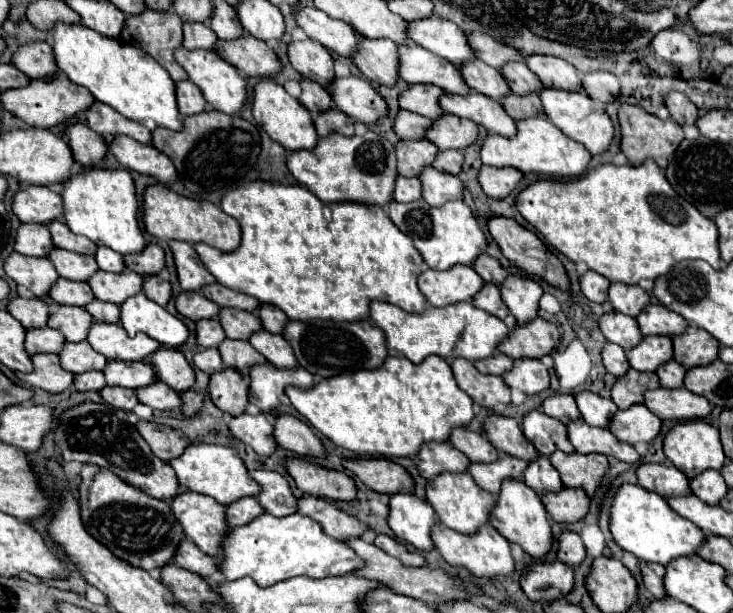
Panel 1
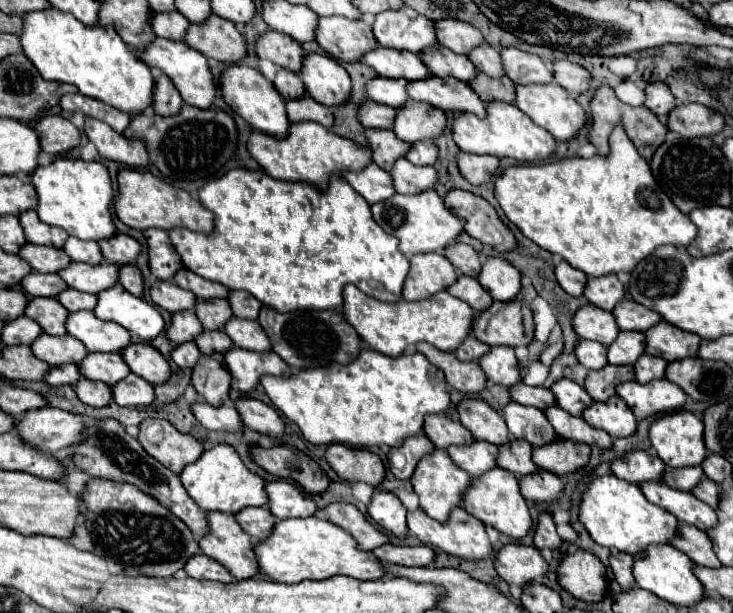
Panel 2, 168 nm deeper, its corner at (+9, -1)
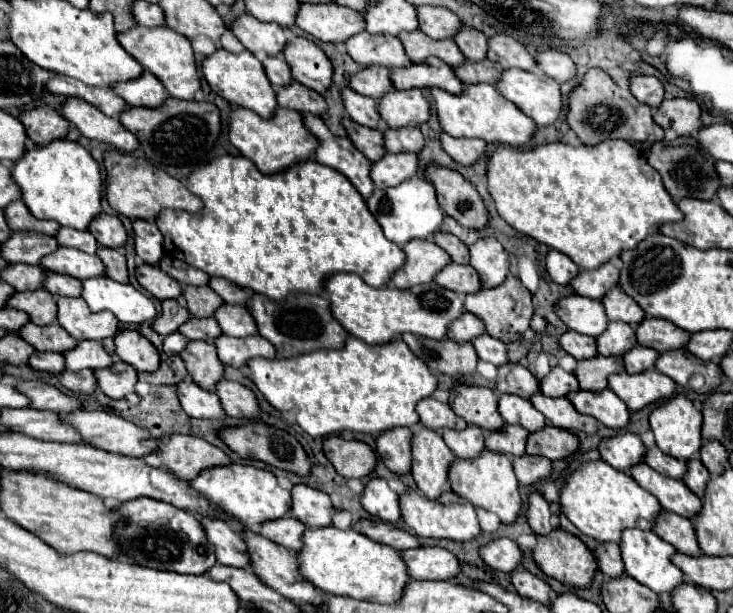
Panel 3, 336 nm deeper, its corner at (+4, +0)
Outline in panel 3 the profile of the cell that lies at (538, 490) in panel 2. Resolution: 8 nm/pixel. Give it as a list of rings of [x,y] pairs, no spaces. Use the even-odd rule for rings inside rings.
[[[523,454],[517,458],[511,458],[511,462],[513,462],[519,484],[523,484],[523,486],[537,484],[541,478],[547,478],[551,474],[551,460],[547,460],[543,456]]]

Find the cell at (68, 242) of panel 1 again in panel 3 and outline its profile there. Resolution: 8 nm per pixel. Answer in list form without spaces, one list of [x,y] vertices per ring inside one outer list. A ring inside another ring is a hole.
[[[15,200],[3,208],[7,226],[11,230],[31,230],[31,232],[41,232],[41,234],[51,234],[55,236],[59,230],[59,222],[55,220],[37,220],[31,216],[31,212],[23,206],[23,200]]]

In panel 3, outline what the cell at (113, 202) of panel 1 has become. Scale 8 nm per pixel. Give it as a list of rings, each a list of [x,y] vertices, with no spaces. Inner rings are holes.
[[[61,138],[45,146],[27,148],[23,158],[15,160],[11,178],[19,186],[25,206],[39,220],[57,220],[61,226],[87,230],[91,218],[101,212],[101,170],[79,142]]]

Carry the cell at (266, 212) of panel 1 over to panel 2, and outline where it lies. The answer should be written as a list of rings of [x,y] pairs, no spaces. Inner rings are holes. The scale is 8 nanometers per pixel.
[[[234,169],[228,171],[226,175],[222,175],[220,179],[214,179],[214,183],[206,183],[206,187],[202,187],[202,191],[198,193],[202,205],[206,209],[210,209],[214,213],[214,233],[212,235],[194,235],[188,229],[172,229],[170,231],[170,239],[174,243],[174,247],[178,249],[184,267],[188,267],[190,271],[194,271],[196,275],[202,275],[204,279],[222,283],[230,289],[240,289],[240,291],[248,291],[252,293],[256,299],[260,299],[260,303],[276,309],[278,313],[290,313],[296,309],[338,309],[342,307],[342,291],[346,285],[356,285],[360,291],[364,291],[366,295],[378,299],[378,301],[386,301],[386,303],[398,303],[402,299],[402,287],[404,287],[404,279],[408,275],[408,259],[398,251],[398,239],[394,239],[392,235],[388,235],[374,219],[370,213],[370,205],[366,203],[366,199],[362,195],[358,195],[344,179],[334,177],[334,185],[330,185],[326,191],[318,191],[312,185],[306,183],[290,183],[290,181],[278,181],[268,177],[262,171],[248,171],[248,169]]]

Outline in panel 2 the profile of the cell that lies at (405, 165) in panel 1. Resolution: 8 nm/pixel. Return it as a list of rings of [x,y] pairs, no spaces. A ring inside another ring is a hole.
[[[368,129],[366,131],[368,145],[374,151],[374,163],[382,167],[384,171],[390,171],[396,163],[396,159],[406,157],[406,153],[412,149],[410,143],[398,139],[394,131],[384,129]]]

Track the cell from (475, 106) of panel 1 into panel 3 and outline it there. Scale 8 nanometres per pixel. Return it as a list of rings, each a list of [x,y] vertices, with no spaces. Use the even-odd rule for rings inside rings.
[[[425,58],[421,64],[411,62],[407,68],[391,68],[391,84],[397,90],[409,90],[411,86],[421,90],[439,86],[451,94],[459,94],[463,90],[459,78],[455,78],[453,70],[445,62],[439,62],[439,58]]]

